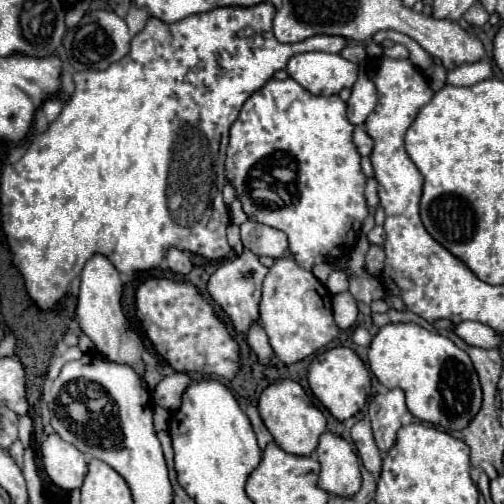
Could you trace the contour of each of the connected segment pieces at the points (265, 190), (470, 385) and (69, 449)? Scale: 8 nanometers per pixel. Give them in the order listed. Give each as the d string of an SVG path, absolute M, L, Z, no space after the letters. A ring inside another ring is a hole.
M271 78L243 104L237 122L231 126L225 160L227 182L233 186L249 220L287 234L289 252L305 270L313 270L315 264L327 260L335 262L343 258L349 250L351 230L359 230L367 216L367 202L363 196L365 176L359 166L361 156L351 140L353 130L355 126L347 120L347 104L337 94L313 96L293 78Z
M417 324L383 326L379 330L379 334L373 338L373 342L369 344L369 368L385 388L389 388L389 390L401 388L405 392L407 408L415 418L429 422L445 432L459 432L459 430L467 428L467 424L481 410L481 402L483 402L481 382L473 368L471 358L461 348L457 348L449 338L445 338L441 334L433 334Z
M55 432L41 444L41 460L49 480L71 492L79 488L87 476L87 460L73 444L61 440Z

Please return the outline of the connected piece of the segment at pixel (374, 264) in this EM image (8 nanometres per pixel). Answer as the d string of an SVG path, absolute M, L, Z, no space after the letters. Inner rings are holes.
M371 246L369 252L367 252L367 256L365 256L367 274L369 274L369 276L379 276L381 270L383 270L383 260L385 260L383 248L381 248L381 246Z

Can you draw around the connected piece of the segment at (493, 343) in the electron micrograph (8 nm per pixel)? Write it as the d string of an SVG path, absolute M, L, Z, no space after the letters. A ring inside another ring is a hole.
M459 322L455 326L455 334L471 344L471 346L477 346L477 348L497 348L501 342L503 342L503 336L495 334L495 330L491 330L489 326L481 324L481 322Z

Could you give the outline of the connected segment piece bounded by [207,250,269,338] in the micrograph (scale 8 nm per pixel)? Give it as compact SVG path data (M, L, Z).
M243 250L241 256L227 260L225 264L221 264L207 282L207 292L213 298L213 302L229 316L233 328L237 334L241 334L243 338L247 338L247 332L251 328L251 324L255 324L259 320L259 300L261 300L261 284L263 278L267 276L269 268L265 268L259 258L249 252Z

